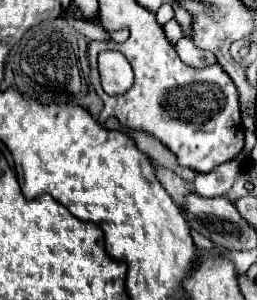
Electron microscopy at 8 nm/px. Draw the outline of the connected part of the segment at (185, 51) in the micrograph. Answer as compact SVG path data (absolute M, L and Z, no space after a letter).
M180 38L176 42L176 52L178 56L192 68L206 68L216 64L216 56L212 52L204 52L200 50L194 42L190 42L188 38Z

